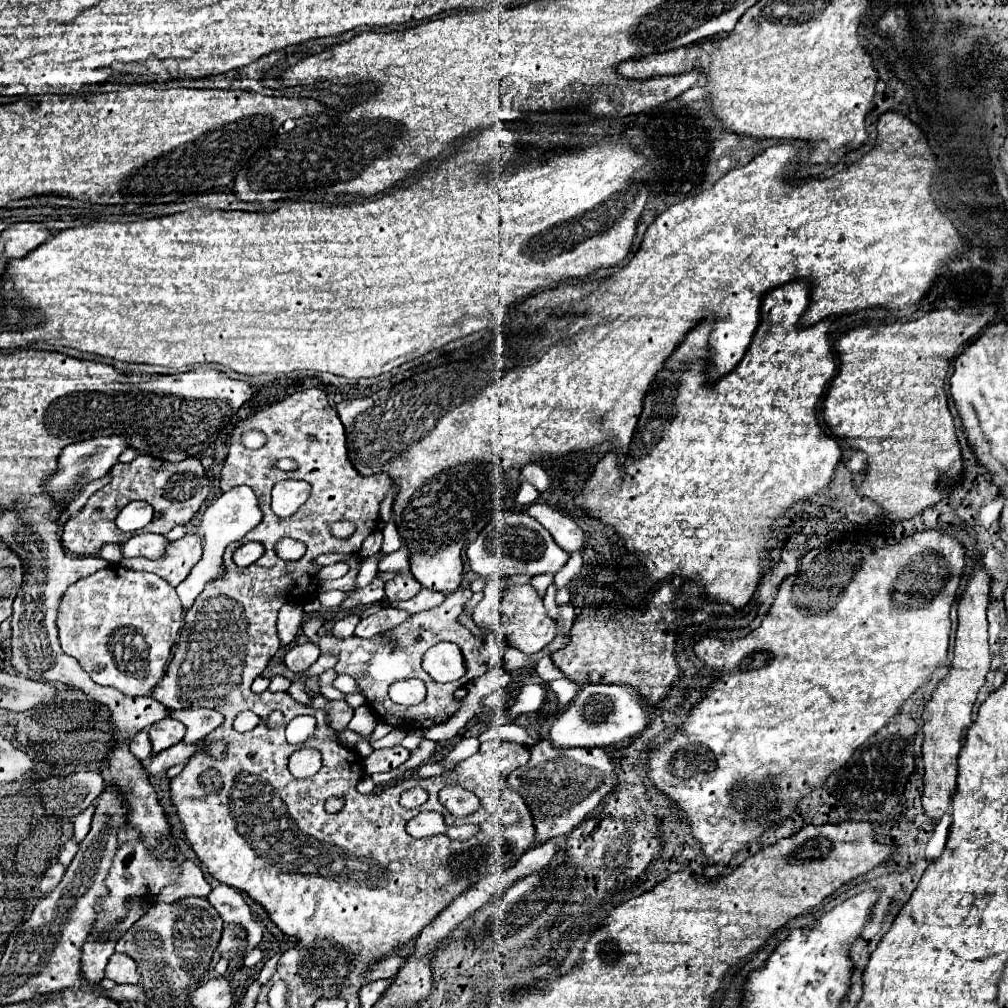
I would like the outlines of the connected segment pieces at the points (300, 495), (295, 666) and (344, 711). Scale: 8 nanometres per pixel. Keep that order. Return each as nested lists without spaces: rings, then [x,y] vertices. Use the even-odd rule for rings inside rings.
[[[285,479],[275,483],[273,487],[273,503],[271,509],[277,517],[291,517],[311,495],[311,485],[305,481]]]
[[[305,643],[305,645],[295,645],[293,649],[289,649],[289,653],[285,655],[285,665],[289,667],[289,671],[293,673],[303,673],[311,663],[315,663],[319,657],[319,649],[315,649],[313,643]]]
[[[333,700],[329,703],[329,707],[325,709],[327,715],[327,724],[335,729],[335,731],[343,731],[350,722],[354,708],[346,704],[343,700]]]

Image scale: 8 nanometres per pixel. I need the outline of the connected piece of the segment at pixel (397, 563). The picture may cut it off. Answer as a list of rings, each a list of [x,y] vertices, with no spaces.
[[[403,543],[397,551],[383,555],[379,561],[379,571],[393,571],[393,573],[411,573],[411,555],[409,547]]]

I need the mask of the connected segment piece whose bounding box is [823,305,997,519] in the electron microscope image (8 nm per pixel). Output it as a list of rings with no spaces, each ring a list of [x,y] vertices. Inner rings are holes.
[[[979,305],[957,311],[937,309],[915,321],[855,327],[835,343],[841,365],[823,405],[825,423],[837,437],[843,437],[851,447],[869,455],[861,495],[871,497],[897,519],[911,519],[923,509],[937,505],[963,479],[963,453],[955,437],[955,419],[949,411],[943,383],[947,369],[953,367],[955,355],[961,355],[977,333],[995,317],[997,305]]]

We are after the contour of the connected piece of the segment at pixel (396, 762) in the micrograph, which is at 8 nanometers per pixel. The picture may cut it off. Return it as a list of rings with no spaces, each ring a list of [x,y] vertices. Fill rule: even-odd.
[[[401,745],[391,747],[391,749],[377,749],[373,751],[367,759],[365,759],[365,771],[371,773],[383,773],[383,771],[391,771],[395,767],[399,767],[401,763],[405,763],[409,759],[409,751]]]

